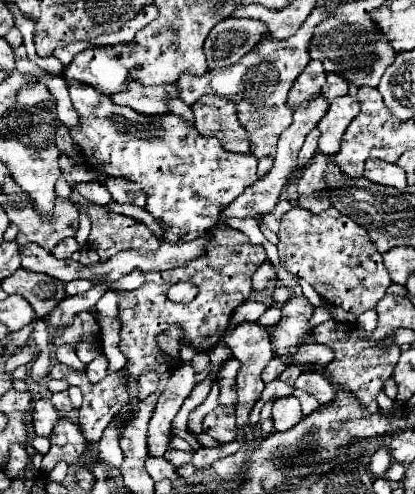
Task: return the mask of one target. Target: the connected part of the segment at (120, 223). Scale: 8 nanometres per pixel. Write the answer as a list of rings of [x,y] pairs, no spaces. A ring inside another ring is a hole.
[[[72,192],[70,198],[68,198],[80,212],[88,214],[90,222],[92,222],[92,232],[88,236],[88,246],[98,252],[100,256],[100,262],[106,262],[110,256],[114,256],[116,252],[120,250],[156,250],[160,246],[160,240],[150,232],[150,228],[134,218],[128,218],[128,216],[122,216],[122,214],[114,214],[114,212],[108,212],[108,208],[104,206],[98,206],[98,204],[92,204],[88,202],[84,196],[80,196],[78,192]]]

